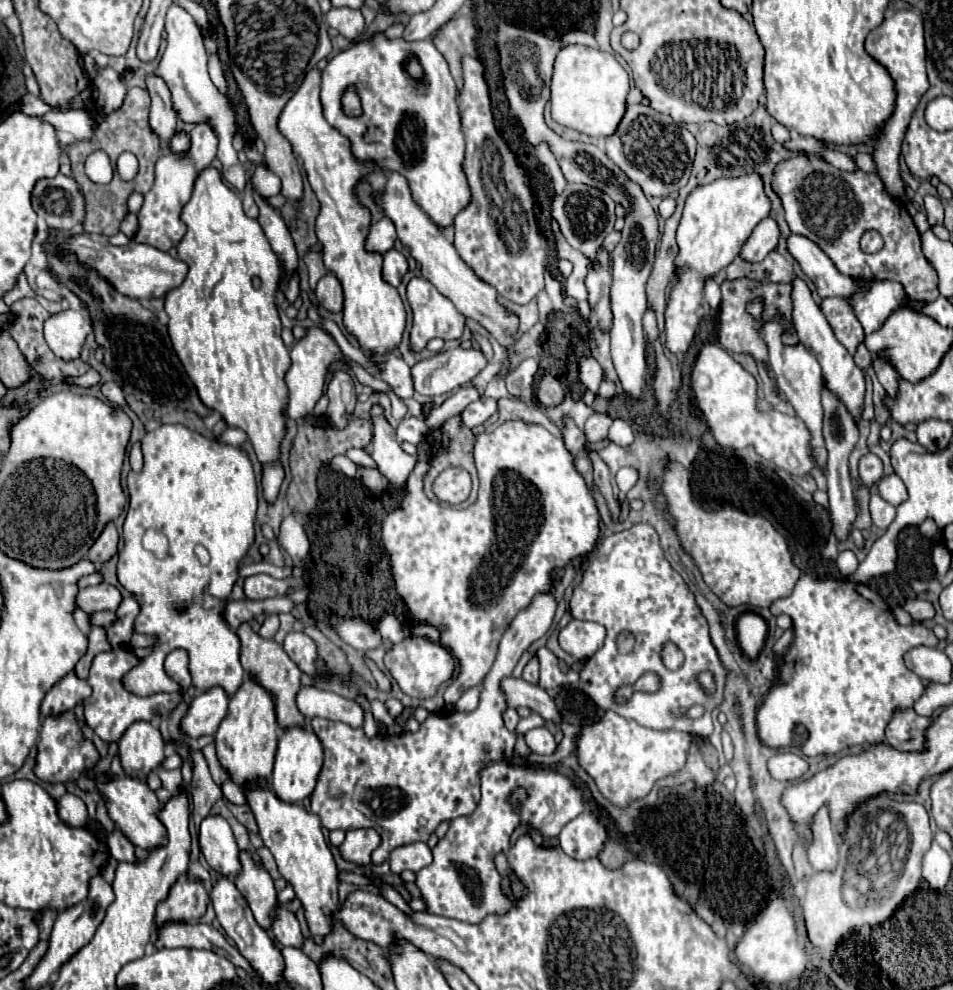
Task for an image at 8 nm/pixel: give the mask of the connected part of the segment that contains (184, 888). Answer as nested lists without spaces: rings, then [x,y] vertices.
[[[182,875],[156,909],[156,925],[166,921],[198,921],[208,907],[208,891],[196,877]]]

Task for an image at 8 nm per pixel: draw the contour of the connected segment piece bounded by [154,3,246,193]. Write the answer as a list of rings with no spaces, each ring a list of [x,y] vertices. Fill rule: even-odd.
[[[172,3],[166,15],[166,51],[158,63],[158,67],[154,69],[156,75],[160,75],[166,85],[170,87],[172,93],[172,101],[174,101],[174,109],[178,111],[178,115],[186,121],[186,123],[200,123],[200,121],[208,121],[212,125],[212,129],[216,131],[220,145],[218,145],[218,159],[222,161],[222,175],[224,179],[242,193],[244,185],[246,185],[246,167],[238,161],[236,151],[232,147],[232,137],[236,131],[234,125],[234,113],[230,111],[226,97],[218,93],[218,89],[212,85],[210,77],[208,77],[208,55],[204,51],[202,45],[202,33],[200,27],[196,25],[194,17],[182,9],[178,3]]]

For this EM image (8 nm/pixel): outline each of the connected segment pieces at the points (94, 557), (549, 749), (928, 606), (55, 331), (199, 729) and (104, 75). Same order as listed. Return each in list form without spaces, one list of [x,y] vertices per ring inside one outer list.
[[[110,521],[104,527],[104,531],[100,533],[100,537],[94,541],[92,549],[88,551],[88,559],[92,563],[104,563],[104,561],[108,561],[116,553],[116,545],[118,545],[118,531],[116,531],[114,523]]]
[[[546,727],[530,729],[524,737],[526,737],[526,743],[528,743],[528,747],[532,749],[532,753],[538,753],[538,755],[552,755],[554,749],[556,749],[554,737],[552,737],[552,733],[550,733]]]
[[[910,599],[910,601],[906,601],[904,607],[906,607],[906,611],[908,611],[914,619],[918,619],[918,621],[930,621],[930,619],[934,619],[934,615],[936,615],[934,605],[932,605],[930,601]]]
[[[80,303],[80,311],[64,311],[52,315],[44,323],[44,337],[48,347],[62,359],[76,359],[80,355],[86,335],[92,331],[92,323],[86,317],[86,305]]]
[[[212,687],[204,693],[198,693],[182,719],[182,731],[190,737],[214,735],[220,727],[220,721],[228,715],[228,693],[220,687]]]
[[[98,69],[94,83],[100,91],[100,97],[96,101],[96,113],[114,113],[116,109],[120,109],[126,97],[126,85],[122,77],[114,69]]]

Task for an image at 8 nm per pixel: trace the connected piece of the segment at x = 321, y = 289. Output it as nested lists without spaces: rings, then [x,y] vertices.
[[[326,273],[316,287],[316,299],[320,301],[320,305],[328,311],[342,311],[342,301],[344,301],[344,293],[342,293],[342,285],[338,281],[338,277],[334,273]]]

